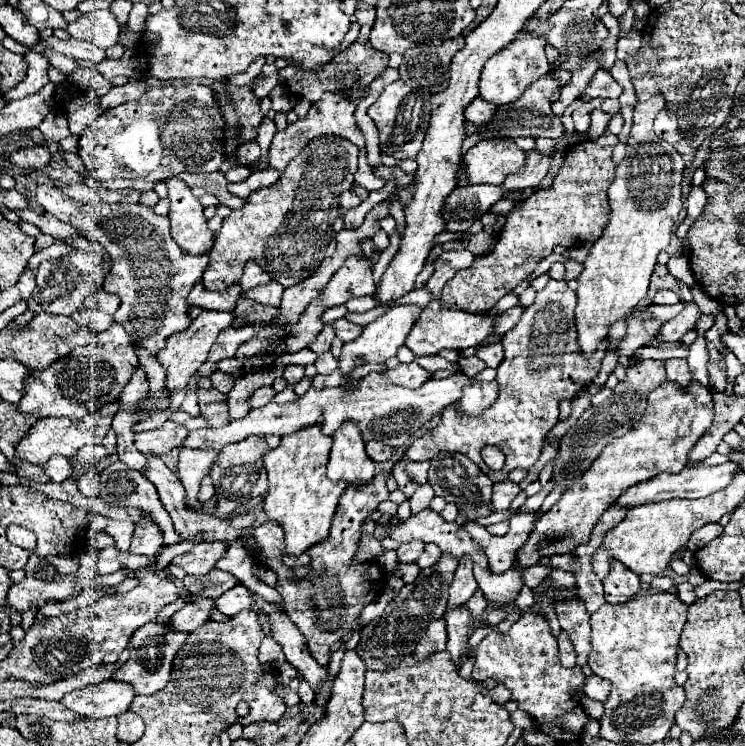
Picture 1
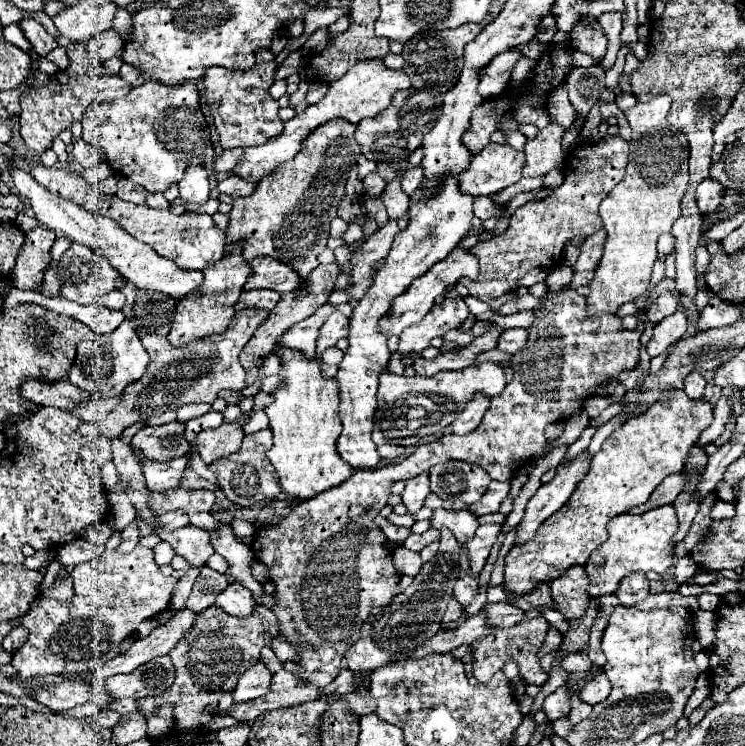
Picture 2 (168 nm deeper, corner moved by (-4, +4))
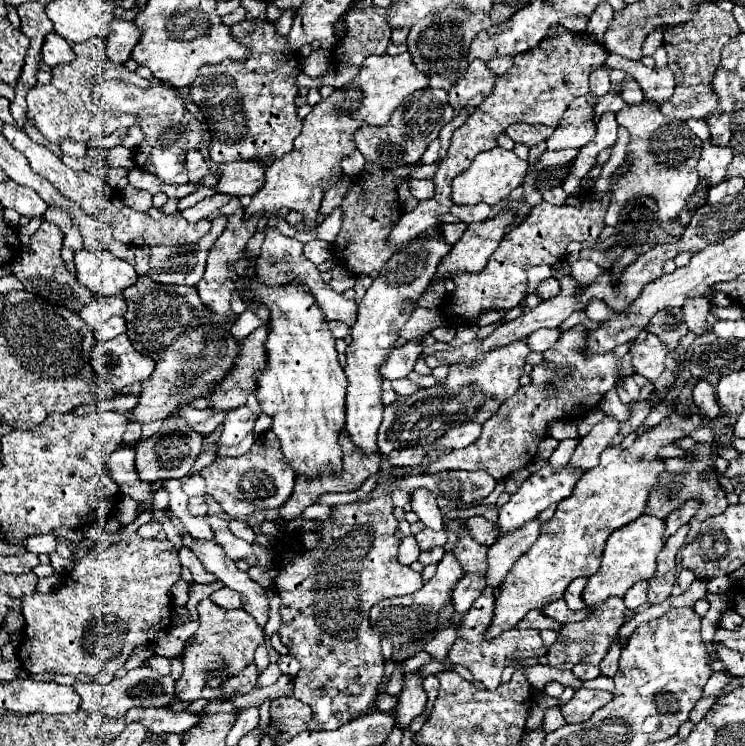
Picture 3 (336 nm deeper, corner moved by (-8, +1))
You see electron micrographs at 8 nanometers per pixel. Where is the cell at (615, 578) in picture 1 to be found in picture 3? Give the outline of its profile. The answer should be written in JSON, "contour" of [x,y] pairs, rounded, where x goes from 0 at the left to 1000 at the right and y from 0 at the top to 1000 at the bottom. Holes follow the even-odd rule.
{"contour":[[[856,779],[856,784],[851,784],[838,798],[838,808],[843,811],[843,816],[854,816],[867,806],[867,795],[870,795],[870,779]]]}

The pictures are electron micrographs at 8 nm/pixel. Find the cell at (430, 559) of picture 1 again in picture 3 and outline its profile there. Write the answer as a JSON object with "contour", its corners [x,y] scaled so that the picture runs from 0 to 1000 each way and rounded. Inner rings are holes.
{"contour":[[[583,733],[583,736],[577,736],[577,739],[564,741],[561,752],[564,752],[564,755],[569,755],[569,757],[585,757],[585,755],[591,752],[591,747],[593,747],[593,744],[596,744],[596,733]]]}

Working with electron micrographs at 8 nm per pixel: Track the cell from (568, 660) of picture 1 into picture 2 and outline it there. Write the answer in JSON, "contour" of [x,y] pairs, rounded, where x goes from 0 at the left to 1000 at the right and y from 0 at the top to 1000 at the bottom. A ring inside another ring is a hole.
{"contour":[[[768,874],[754,882],[754,895],[760,901],[789,901],[795,895],[795,887],[787,874]]]}

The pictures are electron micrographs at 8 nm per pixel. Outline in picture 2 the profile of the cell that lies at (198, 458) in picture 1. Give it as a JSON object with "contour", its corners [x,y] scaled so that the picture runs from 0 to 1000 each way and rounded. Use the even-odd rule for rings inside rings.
{"contour":[[[301,566],[290,576],[274,576],[266,584],[266,609],[277,622],[298,611],[314,609],[325,595],[328,579],[317,566]]]}

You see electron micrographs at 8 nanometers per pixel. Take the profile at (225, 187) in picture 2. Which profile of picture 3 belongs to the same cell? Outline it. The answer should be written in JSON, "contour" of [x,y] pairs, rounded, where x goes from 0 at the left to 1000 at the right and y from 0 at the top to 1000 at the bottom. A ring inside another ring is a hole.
{"contour":[[[287,259],[287,261],[282,261],[282,264],[266,269],[263,275],[247,280],[247,283],[244,283],[244,291],[247,291],[250,296],[258,296],[258,299],[260,299],[260,296],[266,296],[266,294],[282,291],[290,280],[295,280],[298,275],[303,275],[309,267],[311,267],[311,261],[306,261],[306,259]]]}

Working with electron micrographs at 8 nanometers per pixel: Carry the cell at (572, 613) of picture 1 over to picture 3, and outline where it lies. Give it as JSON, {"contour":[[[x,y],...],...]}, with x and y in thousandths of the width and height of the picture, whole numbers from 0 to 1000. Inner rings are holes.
{"contour":[[[779,773],[762,784],[762,790],[757,795],[757,806],[762,808],[765,816],[784,816],[787,814],[787,808],[781,806],[781,790],[784,790],[787,779],[789,779],[787,773]]]}

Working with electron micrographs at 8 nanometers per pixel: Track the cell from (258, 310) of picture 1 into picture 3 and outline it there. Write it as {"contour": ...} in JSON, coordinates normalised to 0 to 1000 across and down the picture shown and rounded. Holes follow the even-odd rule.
{"contour":[[[191,371],[183,382],[172,385],[164,398],[172,403],[172,417],[166,422],[172,436],[169,449],[183,471],[196,473],[209,484],[209,497],[201,508],[191,511],[191,527],[180,551],[172,554],[172,567],[177,567],[177,559],[188,570],[220,562],[242,546],[255,543],[263,532],[282,532],[311,497],[322,460],[314,452],[306,452],[298,465],[295,446],[285,446],[285,452],[263,452],[263,446],[252,446],[252,441],[263,441],[263,436],[279,436],[279,430],[258,430],[258,422],[279,422],[279,414],[268,409],[263,387],[207,379],[201,371]]]}

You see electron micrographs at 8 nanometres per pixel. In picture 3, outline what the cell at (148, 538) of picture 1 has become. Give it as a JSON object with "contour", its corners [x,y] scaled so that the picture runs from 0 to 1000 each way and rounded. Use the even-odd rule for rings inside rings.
{"contour":[[[258,666],[252,682],[255,682],[255,688],[258,688],[260,693],[274,693],[274,690],[277,690],[277,682],[279,682],[277,669],[274,669],[274,666]]]}

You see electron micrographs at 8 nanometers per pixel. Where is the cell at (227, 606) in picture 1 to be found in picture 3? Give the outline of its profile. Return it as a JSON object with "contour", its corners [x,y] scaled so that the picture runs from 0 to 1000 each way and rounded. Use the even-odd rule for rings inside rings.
{"contour":[[[298,787],[298,790],[287,792],[287,795],[282,798],[282,803],[285,803],[293,814],[301,814],[301,816],[319,816],[319,814],[325,814],[325,800],[322,800],[322,795],[317,795],[317,792],[306,790],[306,787]]]}

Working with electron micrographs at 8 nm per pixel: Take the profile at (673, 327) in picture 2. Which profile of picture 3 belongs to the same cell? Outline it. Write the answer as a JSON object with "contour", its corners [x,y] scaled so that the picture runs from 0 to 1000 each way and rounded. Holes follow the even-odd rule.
{"contour":[[[870,449],[867,457],[851,457],[851,462],[846,465],[848,471],[848,492],[851,500],[881,511],[886,505],[886,500],[891,497],[891,481],[897,476],[894,471],[894,460],[889,460],[881,449]]]}

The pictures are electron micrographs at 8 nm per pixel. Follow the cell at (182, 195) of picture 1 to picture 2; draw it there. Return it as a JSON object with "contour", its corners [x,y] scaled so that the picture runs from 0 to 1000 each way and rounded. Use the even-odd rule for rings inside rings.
{"contour":[[[252,223],[247,239],[239,244],[242,265],[260,273],[274,273],[282,263],[282,236],[274,223]]]}

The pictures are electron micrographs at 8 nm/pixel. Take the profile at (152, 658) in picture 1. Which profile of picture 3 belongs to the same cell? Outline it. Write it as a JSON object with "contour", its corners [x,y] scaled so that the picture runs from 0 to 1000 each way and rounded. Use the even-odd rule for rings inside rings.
{"contour":[[[201,894],[177,897],[169,902],[169,908],[150,910],[145,918],[134,918],[126,913],[123,916],[102,913],[97,921],[110,937],[107,948],[113,948],[115,953],[134,953],[137,958],[145,958],[145,961],[164,961],[177,948],[223,948],[236,937],[231,905],[215,905],[209,897],[201,897]]]}

